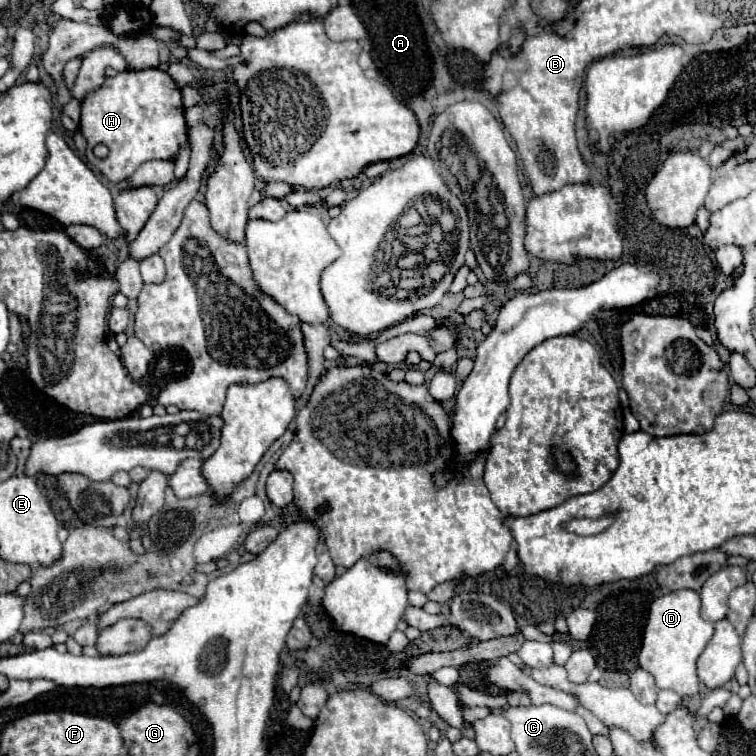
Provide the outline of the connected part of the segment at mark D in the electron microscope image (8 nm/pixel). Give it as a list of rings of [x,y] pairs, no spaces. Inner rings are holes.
[[[686,588],[680,592],[662,594],[650,604],[638,662],[646,672],[654,676],[658,688],[668,688],[682,696],[694,696],[700,688],[700,680],[696,676],[696,660],[712,638],[712,632],[714,624],[700,616],[700,596],[696,590]]]

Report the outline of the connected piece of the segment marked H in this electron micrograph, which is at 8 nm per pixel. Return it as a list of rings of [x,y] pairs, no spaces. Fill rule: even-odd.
[[[160,68],[148,70],[124,70],[82,100],[80,132],[88,142],[88,162],[104,174],[110,182],[118,184],[130,178],[136,168],[148,160],[174,160],[178,148],[186,140],[186,118],[182,106],[182,94],[176,82]],[[106,144],[108,156],[96,158],[94,146]]]

